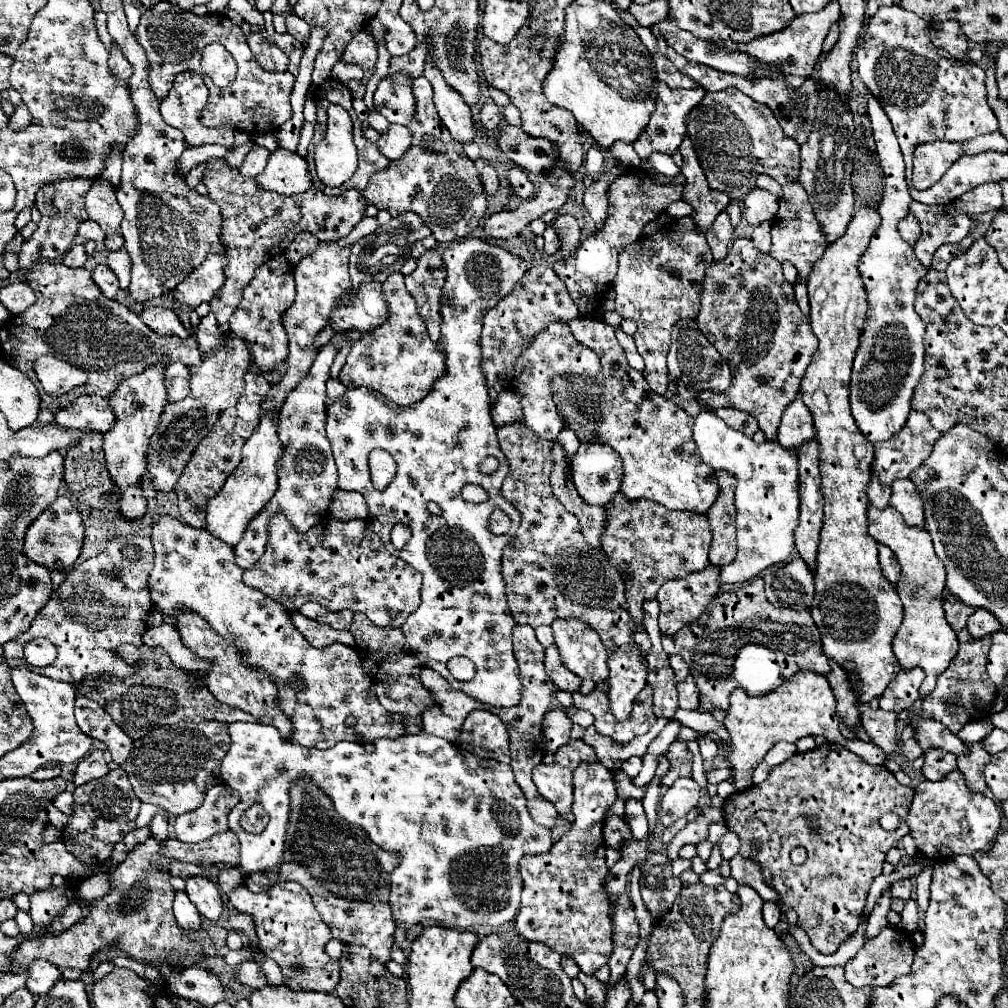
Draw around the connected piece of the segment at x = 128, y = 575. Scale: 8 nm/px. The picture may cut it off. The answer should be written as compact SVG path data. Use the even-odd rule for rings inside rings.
M127 535L127 537L111 539L109 545L99 555L83 561L81 565L75 565L71 571L65 573L65 581L59 585L59 589L55 589L51 593L49 603L41 609L41 613L37 613L31 627L5 645L7 663L11 667L27 667L27 669L37 671L41 675L47 675L51 679L67 681L67 683L73 683L73 685L77 685L77 681L83 681L85 677L97 675L97 673L109 673L109 675L117 675L121 679L131 677L133 673L139 673L141 665L139 667L127 665L121 657L117 657L117 645L123 645L123 643L143 645L141 637L143 637L143 633L147 629L145 617L149 617L149 613L153 609L153 601L149 597L149 587L147 587L147 577L149 577L151 569L153 569L153 543L151 543L149 537ZM129 543L141 547L145 551L145 557L143 557L141 563L131 563L121 555L121 547L125 547ZM35 637L47 637L57 647L57 659L47 667L33 667L23 657L23 645L27 641L35 639Z

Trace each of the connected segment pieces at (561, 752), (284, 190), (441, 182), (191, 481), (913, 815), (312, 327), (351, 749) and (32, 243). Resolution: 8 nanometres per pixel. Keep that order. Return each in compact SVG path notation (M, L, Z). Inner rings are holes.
M569 741L555 753L555 765L539 765L533 769L533 781L539 793L551 801L559 815L573 821L573 773L579 763L597 761L595 749L585 741Z
M277 149L269 157L267 169L257 175L257 185L281 195L305 193L311 187L307 161L293 151Z
M425 77L413 81L413 95L417 99L417 117L407 127L413 133L413 145L405 157L391 161L389 171L371 177L363 197L377 209L387 209L393 217L415 211L431 227L437 241L451 243L471 235L483 221L487 211L483 185L473 161L467 159L463 147L441 125L433 105L433 89Z
M235 409L223 411L219 415L219 421L215 423L215 427L209 431L209 435L197 445L195 453L191 455L191 461L187 463L183 475L179 477L179 481L175 485L175 493L179 499L179 513L187 525L205 529L205 505L207 505L209 497L213 497L213 495L217 495L217 491L221 491L221 485L225 485L225 481L233 473L233 469L237 469L237 465L241 461L243 443L245 443L245 439L237 437L237 431L235 431Z
M955 769L937 783L921 781L915 787L915 797L905 821L915 837L917 849L927 857L935 857L935 861L945 861L955 855L989 853L993 839L1001 829L1003 815L1001 807L993 799L985 797L983 793L973 793L965 785L961 771Z
M363 217L359 225L355 225L355 229L349 233L349 237L343 237L341 241L325 241L319 243L317 251L303 257L297 267L293 269L295 275L295 287L297 287L297 297L295 303L283 311L283 327L287 331L289 337L289 367L285 377L273 385L273 389L269 391L265 403L263 403L263 411L271 411L271 409L279 409L285 401L285 397L289 395L291 389L295 389L295 385L309 373L311 363L317 357L317 345L315 345L315 335L327 325L331 311L339 305L341 297L345 293L351 291L351 279L349 279L349 271L347 271L347 263L349 263L349 253L351 253L351 245L355 241L359 241L361 237L373 233L379 227L377 217Z
M231 723L229 725L229 735L231 735L231 747L225 755L225 759L221 761L221 777L223 781L231 787L237 789L241 795L241 801L237 807L233 807L233 811L229 813L229 829L237 833L239 841L241 841L241 871L245 875L249 873L261 873L261 871L269 871L269 869L277 869L277 865L281 865L281 857L285 851L285 833L287 833L287 825L289 825L289 787L301 779L309 779L311 783L315 783L331 801L333 807L337 809L337 815L341 815L345 821L349 821L351 825L361 827L375 845L379 845L381 849L393 853L395 857L399 857L399 865L395 867L395 871L391 873L391 907L393 907L393 919L397 923L403 923L405 929L409 929L415 923L421 923L423 919L435 919L441 921L447 927L457 927L457 929L471 929L475 925L491 925L491 927L499 927L507 921L513 921L517 911L519 911L519 899L521 899L521 889L523 889L523 881L519 877L519 859L525 855L541 855L547 853L553 845L551 841L551 831L533 823L529 809L527 809L527 801L525 795L521 793L521 787L517 785L515 777L513 777L513 769L507 763L499 763L493 759L479 759L473 753L465 753L461 747L435 737L435 735L427 735L425 731L417 733L417 735L405 735L399 739L379 739L375 741L375 753L367 753L363 749L363 745L359 743L351 743L351 741L341 741L331 749L319 751L319 749L305 749L285 737L281 737L281 733L277 733L277 729L273 729L271 725L265 723ZM261 803L263 809L269 813L271 821L265 827L265 831L261 833L247 833L241 827L241 815L245 809L249 809L251 805Z
M73 179L73 181L53 181L53 185L43 185L37 191L35 207L41 211L39 229L33 233L33 237L23 243L19 251L19 267L29 269L39 259L61 259L63 253L73 245L73 239L77 235L77 229L81 221L87 219L85 211L85 193L89 191L89 185L93 185L93 179Z

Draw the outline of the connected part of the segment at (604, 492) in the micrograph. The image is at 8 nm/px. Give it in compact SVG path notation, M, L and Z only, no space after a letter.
M581 441L581 447L571 459L571 479L579 495L591 505L607 505L609 499L617 493L623 477L623 461L615 449L601 445L601 441Z

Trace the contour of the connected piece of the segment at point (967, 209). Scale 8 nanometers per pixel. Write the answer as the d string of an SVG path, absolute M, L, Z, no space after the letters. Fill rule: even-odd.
M983 183L953 201L953 207L961 209L961 213L965 215L995 211L1001 209L1001 205L1003 205L1003 195L1001 195L1001 185L997 183Z

